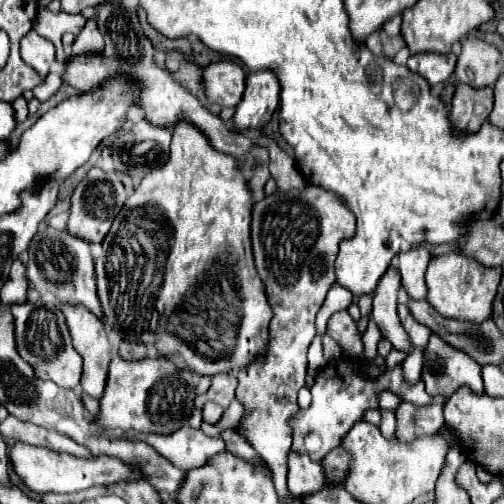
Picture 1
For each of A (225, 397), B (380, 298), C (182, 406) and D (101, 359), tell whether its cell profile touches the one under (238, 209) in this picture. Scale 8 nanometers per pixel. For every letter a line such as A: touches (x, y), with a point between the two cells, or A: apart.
A: touches (223, 372)
B: apart
C: touches (192, 371)
D: touches (105, 324)

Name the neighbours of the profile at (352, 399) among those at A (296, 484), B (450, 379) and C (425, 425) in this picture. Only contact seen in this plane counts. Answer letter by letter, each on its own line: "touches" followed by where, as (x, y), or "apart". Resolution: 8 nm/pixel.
A: touches (305, 456)
B: touches (425, 389)
C: touches (425, 405)

